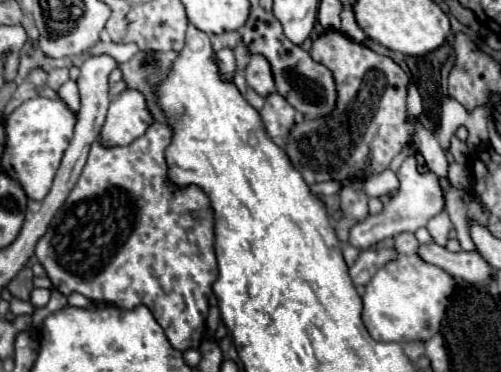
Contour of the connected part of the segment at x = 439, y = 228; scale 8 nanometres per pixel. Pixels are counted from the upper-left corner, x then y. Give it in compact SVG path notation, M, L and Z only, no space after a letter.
M444 210L438 216L433 218L428 225L428 231L435 243L445 247L448 240L448 233L452 228L452 223L449 219L448 213Z

